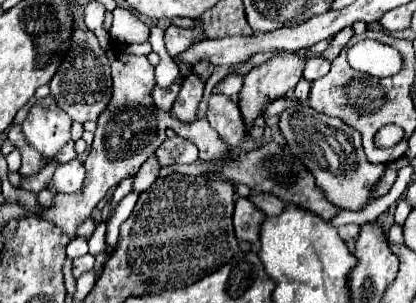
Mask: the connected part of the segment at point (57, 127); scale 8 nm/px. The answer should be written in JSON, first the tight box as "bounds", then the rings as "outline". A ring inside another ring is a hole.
{"bounds":[22,104,70,158],"outline":[[[34,104],[22,123],[22,131],[30,146],[52,158],[70,140],[70,116],[60,108],[42,108]]]}

